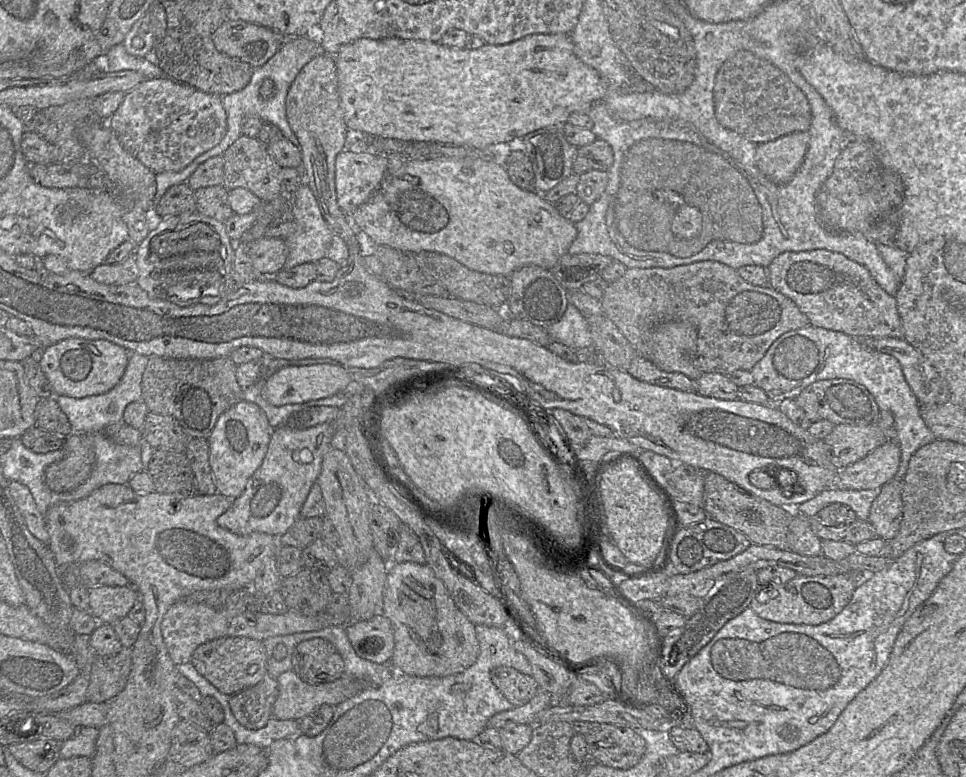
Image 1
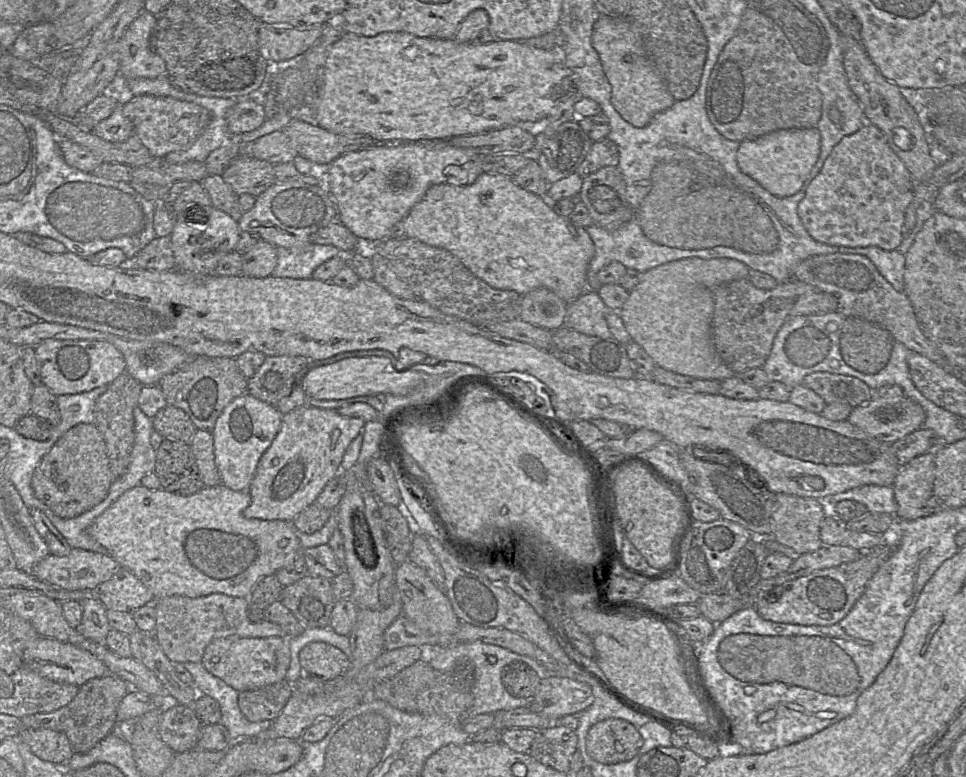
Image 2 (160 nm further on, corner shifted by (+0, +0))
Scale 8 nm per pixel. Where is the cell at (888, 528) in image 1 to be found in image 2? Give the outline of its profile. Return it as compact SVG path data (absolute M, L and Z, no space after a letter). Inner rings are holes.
M926 452L900 465L892 486L898 505L896 522L939 512L938 500L933 494L934 478L935 452Z

